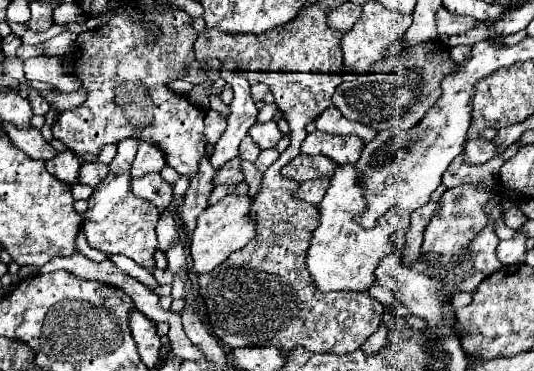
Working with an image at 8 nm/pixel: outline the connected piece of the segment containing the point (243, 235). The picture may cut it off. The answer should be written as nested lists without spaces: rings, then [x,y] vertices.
[[[228,195],[222,201],[218,201],[212,207],[206,207],[202,211],[202,215],[198,217],[198,225],[192,233],[192,243],[190,243],[190,257],[192,257],[192,269],[196,275],[208,273],[214,267],[218,267],[224,259],[228,259],[228,255],[232,251],[242,249],[254,235],[254,221],[248,217],[250,213],[250,203],[252,197],[242,195]]]

